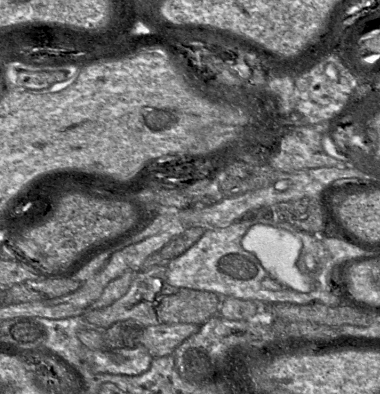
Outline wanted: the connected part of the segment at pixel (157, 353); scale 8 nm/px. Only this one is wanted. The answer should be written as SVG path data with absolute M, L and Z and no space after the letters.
M191 323L160 324L145 327L141 344L153 358L173 354L174 350L188 337L197 333L201 325Z

